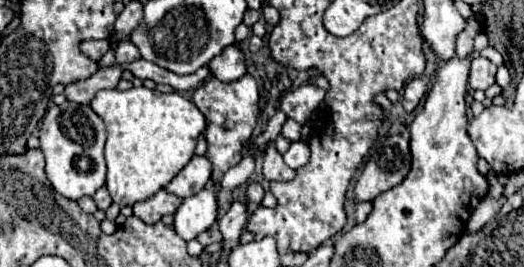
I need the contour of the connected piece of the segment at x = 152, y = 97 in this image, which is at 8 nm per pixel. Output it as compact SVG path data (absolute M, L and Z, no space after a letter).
M146 86L130 90L100 90L90 102L108 128L106 188L118 206L134 206L152 198L190 162L198 136L206 128L204 114L178 92L162 94Z

